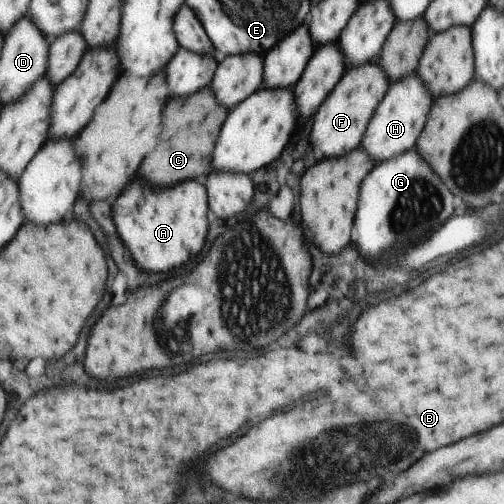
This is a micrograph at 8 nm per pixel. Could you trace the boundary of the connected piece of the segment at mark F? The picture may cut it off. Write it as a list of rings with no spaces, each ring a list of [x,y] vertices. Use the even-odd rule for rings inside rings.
[[[365,62],[357,68],[346,68],[337,88],[321,104],[319,114],[314,116],[310,146],[319,148],[327,158],[343,158],[347,152],[358,148],[373,110],[390,86],[391,82],[387,74],[376,62]]]

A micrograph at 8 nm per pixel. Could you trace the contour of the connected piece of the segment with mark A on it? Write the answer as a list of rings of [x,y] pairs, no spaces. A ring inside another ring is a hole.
[[[133,180],[133,184],[127,185],[123,194],[116,198],[115,206],[113,206],[117,235],[130,252],[136,267],[143,272],[147,272],[147,274],[161,274],[161,272],[169,272],[169,270],[187,266],[189,262],[193,262],[203,252],[205,238],[207,238],[207,232],[209,232],[209,218],[207,218],[209,214],[207,212],[209,212],[208,188],[197,180],[177,183],[171,188],[157,189],[157,192],[149,190],[149,186],[145,186],[141,180]],[[141,188],[147,190],[147,192],[143,192],[145,202],[141,200],[137,204],[138,199],[142,198]]]

